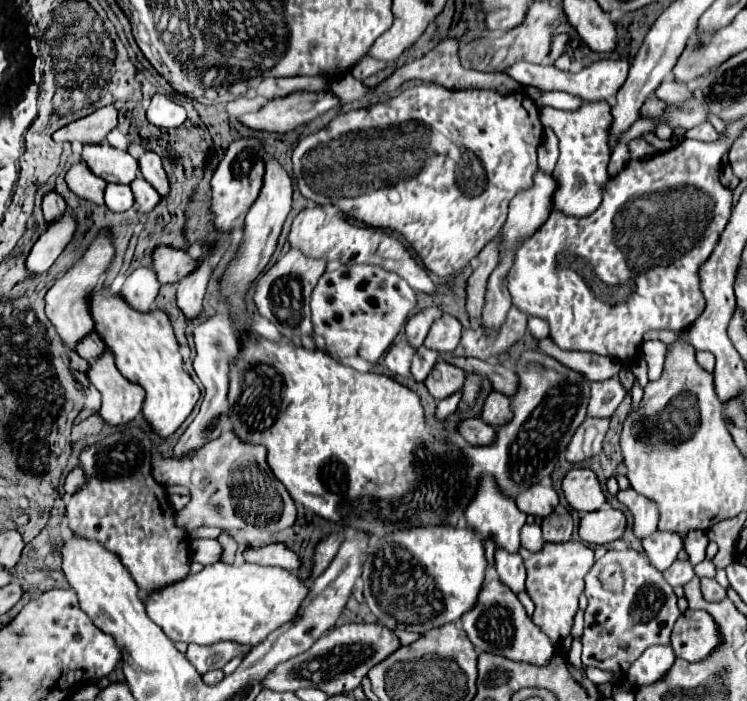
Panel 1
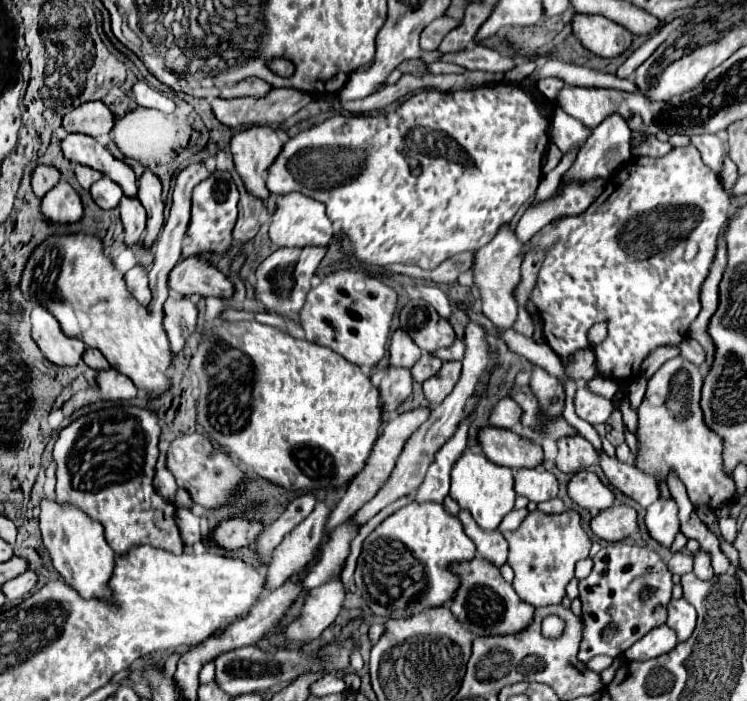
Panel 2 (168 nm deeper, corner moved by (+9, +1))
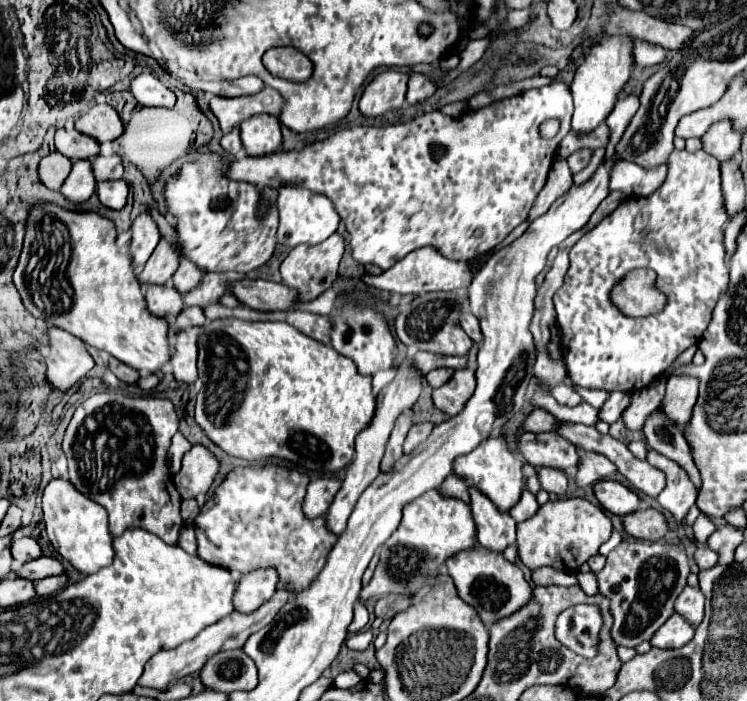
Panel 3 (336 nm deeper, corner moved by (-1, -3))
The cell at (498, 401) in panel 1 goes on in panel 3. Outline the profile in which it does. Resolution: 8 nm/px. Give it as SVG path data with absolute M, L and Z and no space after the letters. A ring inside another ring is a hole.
M535 408L523 420L523 430L527 432L553 432L557 426L557 418L547 410Z

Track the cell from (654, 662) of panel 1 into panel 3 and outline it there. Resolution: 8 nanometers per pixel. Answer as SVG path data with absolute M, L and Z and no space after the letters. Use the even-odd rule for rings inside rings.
M673 614L651 638L651 646L653 648L661 648L661 650L673 650L673 648L681 648L685 646L691 638L693 638L693 628L689 622L685 622L679 614Z

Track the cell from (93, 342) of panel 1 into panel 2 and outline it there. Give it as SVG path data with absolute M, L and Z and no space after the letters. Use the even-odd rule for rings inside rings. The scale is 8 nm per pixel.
M87 348L85 354L83 354L83 360L85 360L91 368L95 368L95 370L109 370L109 362L107 362L105 356L103 356L99 350L95 350L95 348Z

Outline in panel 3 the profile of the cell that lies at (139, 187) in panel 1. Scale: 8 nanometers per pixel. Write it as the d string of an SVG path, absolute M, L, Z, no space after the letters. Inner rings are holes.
M143 212L139 214L135 220L133 220L133 240L131 240L131 254L133 254L133 262L137 266L145 264L149 260L149 256L153 254L161 234L159 234L159 228L155 224L155 220Z

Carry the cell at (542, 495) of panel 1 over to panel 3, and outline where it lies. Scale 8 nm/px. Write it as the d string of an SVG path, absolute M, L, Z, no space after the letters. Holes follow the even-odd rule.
M539 468L537 472L541 488L549 494L555 496L565 496L567 492L567 476L563 470L555 470L555 468Z

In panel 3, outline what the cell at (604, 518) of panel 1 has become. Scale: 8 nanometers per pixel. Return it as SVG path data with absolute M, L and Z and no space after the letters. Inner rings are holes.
M647 508L623 516L623 530L637 540L661 540L667 532L667 524L657 510Z

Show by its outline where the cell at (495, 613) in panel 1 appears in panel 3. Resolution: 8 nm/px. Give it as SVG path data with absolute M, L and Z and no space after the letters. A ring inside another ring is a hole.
M477 546L475 550L463 550L463 554L455 554L455 558L449 558L445 564L459 598L477 610L477 616L485 626L511 616L531 600L533 588L525 580L523 570L517 564L507 562L503 554L495 554Z

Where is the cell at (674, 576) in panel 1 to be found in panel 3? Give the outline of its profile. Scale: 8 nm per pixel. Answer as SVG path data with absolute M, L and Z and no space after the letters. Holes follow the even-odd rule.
M697 548L697 552L693 554L693 560L695 560L695 564L701 570L705 570L705 568L711 568L711 566L717 564L717 554L711 552L711 550L707 550L707 548Z

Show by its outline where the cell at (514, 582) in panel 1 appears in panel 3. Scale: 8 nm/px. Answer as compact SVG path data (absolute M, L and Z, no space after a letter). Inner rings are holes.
M473 486L469 506L477 524L477 540L483 548L503 552L507 546L515 544L515 520L509 514L499 514Z

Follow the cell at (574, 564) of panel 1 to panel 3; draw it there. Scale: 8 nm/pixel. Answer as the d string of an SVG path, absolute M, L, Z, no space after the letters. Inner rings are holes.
M565 498L547 502L531 520L517 524L517 552L529 570L551 566L557 570L577 572L581 564L599 552L599 546L607 542L609 536L611 520L599 506L583 498Z

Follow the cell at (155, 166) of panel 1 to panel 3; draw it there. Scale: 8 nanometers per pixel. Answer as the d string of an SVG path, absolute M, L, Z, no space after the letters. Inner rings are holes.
M161 238L161 242L155 248L155 252L147 260L145 270L141 272L141 282L167 284L171 280L171 276L175 274L177 266L179 266L177 252L171 250L171 244L165 238Z

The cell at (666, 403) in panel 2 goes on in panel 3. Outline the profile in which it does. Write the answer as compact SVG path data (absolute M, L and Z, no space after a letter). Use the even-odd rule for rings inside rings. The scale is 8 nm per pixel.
M671 376L667 380L667 392L663 396L663 402L659 406L659 412L665 414L679 426L683 432L687 424L691 422L693 406L697 402L697 392L699 392L699 380L695 376Z

